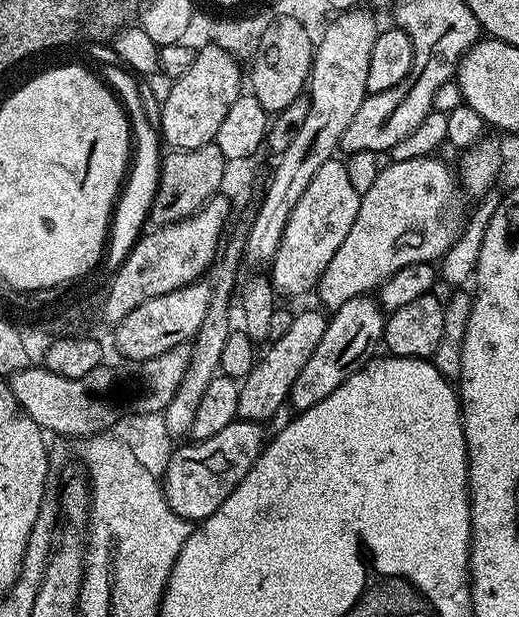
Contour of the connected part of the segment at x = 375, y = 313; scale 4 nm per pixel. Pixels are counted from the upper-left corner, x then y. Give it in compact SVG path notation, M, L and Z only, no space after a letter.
M371 295L350 298L346 306L335 309L326 326L326 334L322 334L322 342L318 342L314 354L310 354L306 366L302 368L302 374L298 374L294 380L288 395L290 404L296 410L303 410L322 402L326 394L334 394L334 390L338 390L338 386L342 386L350 374L354 374L377 355L384 339L385 319L381 305Z

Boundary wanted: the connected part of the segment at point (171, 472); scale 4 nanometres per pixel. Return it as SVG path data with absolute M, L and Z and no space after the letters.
M237 418L232 421L230 426L226 426L226 430L218 430L218 434L214 434L214 438L188 442L185 448L177 447L169 457L168 465L162 475L164 497L174 512L189 522L199 522L205 520L210 514L214 514L218 510L218 506L222 506L222 502L226 502L226 498L235 490L238 482L242 482L242 478L246 478L253 462L260 457L260 452L266 443L266 435L264 436L264 432L260 428L263 427L257 421Z

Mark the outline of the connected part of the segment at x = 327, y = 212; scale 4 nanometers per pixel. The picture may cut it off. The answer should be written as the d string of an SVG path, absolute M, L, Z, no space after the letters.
M343 159L328 160L322 170L314 174L310 186L306 186L306 194L302 194L298 206L294 206L294 214L290 214L280 249L270 265L273 289L281 297L304 296L319 285L326 266L330 266L330 258L334 258L338 246L342 246L346 234L350 234L354 218L358 218L361 195L354 190Z

